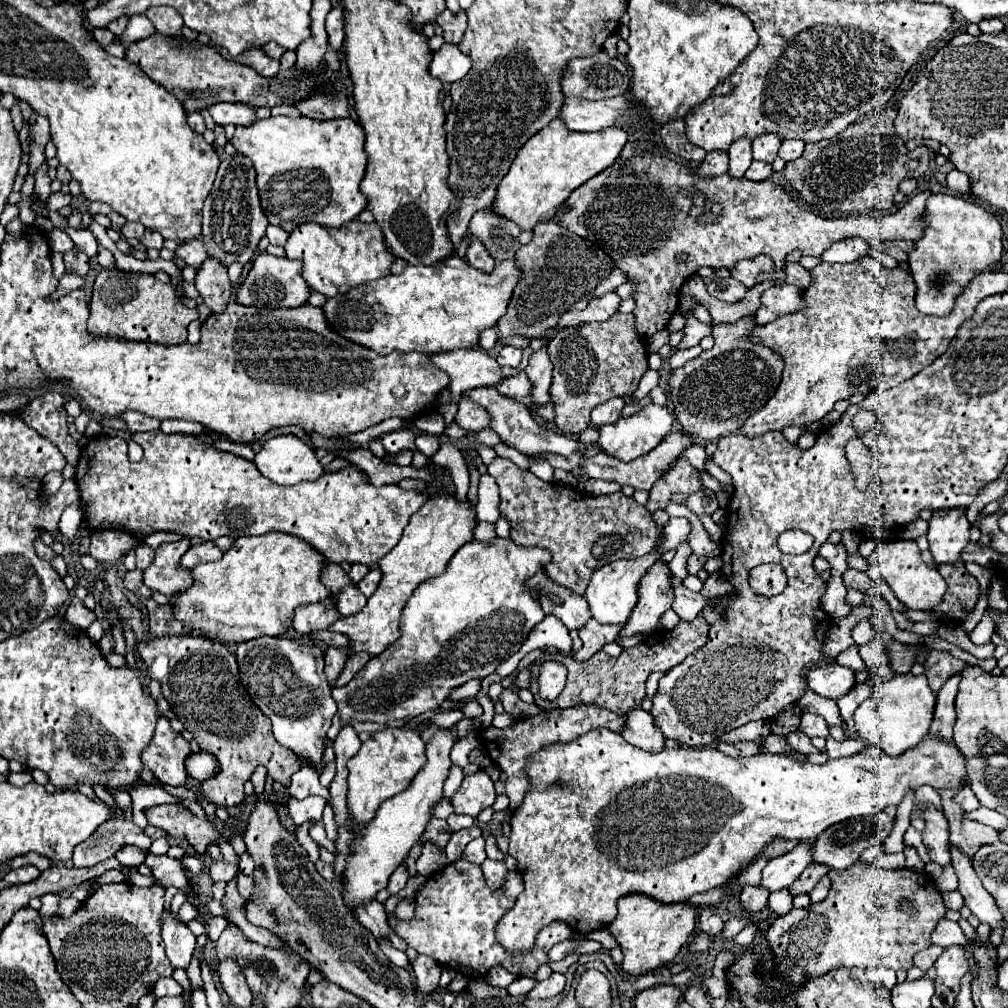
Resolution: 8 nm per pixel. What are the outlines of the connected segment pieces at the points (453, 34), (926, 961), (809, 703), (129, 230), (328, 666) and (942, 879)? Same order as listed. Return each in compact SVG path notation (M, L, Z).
M443 10L437 14L435 22L443 28L443 38L449 44L459 44L459 38L463 38L467 27L467 17L464 10L455 14L451 10Z
M933 944L931 948L927 948L927 950L919 952L919 954L915 954L913 962L915 962L915 966L917 966L917 968L921 968L923 972L927 972L929 968L933 968L935 960L937 960L941 954L943 954L943 948L941 948L941 946L935 946L935 944Z
M811 690L799 700L799 706L801 706L803 712L813 712L813 714L823 716L827 726L841 726L843 724L839 708L837 708L837 702L821 698L815 692L811 692Z
M127 222L123 228L121 228L121 234L123 238L131 240L131 238L141 238L145 234L145 226L139 224L139 222Z
M329 648L327 650L327 656L325 656L325 676L327 676L329 684L333 684L339 678L339 674L341 674L345 662L347 662L347 656L349 654L343 648Z
M947 866L947 868L943 868L943 874L935 880L935 884L937 884L937 888L939 888L939 892L951 892L951 890L957 890L957 874L955 874L955 870L953 870L953 866Z

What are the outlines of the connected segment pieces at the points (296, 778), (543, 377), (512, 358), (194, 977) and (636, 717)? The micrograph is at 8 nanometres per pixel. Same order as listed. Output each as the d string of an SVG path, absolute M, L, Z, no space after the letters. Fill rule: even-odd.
M303 762L299 772L293 774L293 782L288 786L284 786L279 782L273 781L272 789L277 794L287 794L293 796L293 798L307 798L311 794L317 794L317 796L323 796L325 800L329 800L329 794L327 794L327 788L321 788L319 784L319 770L315 766L311 766L309 762Z
M547 346L539 348L537 352L533 352L533 356L529 358L529 364L525 368L529 380L533 382L533 400L537 404L545 404L549 400L549 386L551 386L551 360L547 354Z
M503 346L499 356L497 356L497 362L499 362L499 366L519 366L521 358L523 358L523 350L521 348Z
M195 956L191 958L191 964L189 964L189 968L187 968L187 976L189 976L189 980L191 980L193 988L203 986L203 982L201 982L201 972L199 972L199 962L197 962L197 958L195 958Z
M631 710L627 716L625 716L625 726L623 726L623 732L621 736L641 748L641 750L649 750L649 752L659 752L663 750L663 734L661 730L655 726L653 722L653 716L645 710Z

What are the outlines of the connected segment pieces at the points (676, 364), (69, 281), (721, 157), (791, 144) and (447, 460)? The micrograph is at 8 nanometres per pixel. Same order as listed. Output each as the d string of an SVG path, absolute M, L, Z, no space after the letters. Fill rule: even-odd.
M700 346L684 349L682 351L676 351L669 359L671 369L673 370L682 367L689 360L699 356L702 351L703 349Z
M63 274L63 278L59 280L57 290L51 293L48 299L50 301L59 300L61 296L65 296L65 294L69 294L69 292L81 288L83 282L85 282L85 278L79 278L79 276L75 276L75 274Z
M709 152L703 160L703 164L699 168L695 168L695 172L699 174L705 174L705 176L717 176L717 174L723 174L729 170L729 158L727 158L727 152Z
M783 140L781 148L779 148L779 156L785 162L797 160L803 154L803 146L805 146L805 142L799 142L799 140Z
M443 443L432 457L437 465L447 465L450 470L456 491L455 495L460 502L467 499L469 489L469 471L466 461L460 450L451 443Z

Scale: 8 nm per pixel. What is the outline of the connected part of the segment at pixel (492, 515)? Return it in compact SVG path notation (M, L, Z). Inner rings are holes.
M488 473L481 475L477 493L477 520L497 522L499 518L499 487L492 476Z

